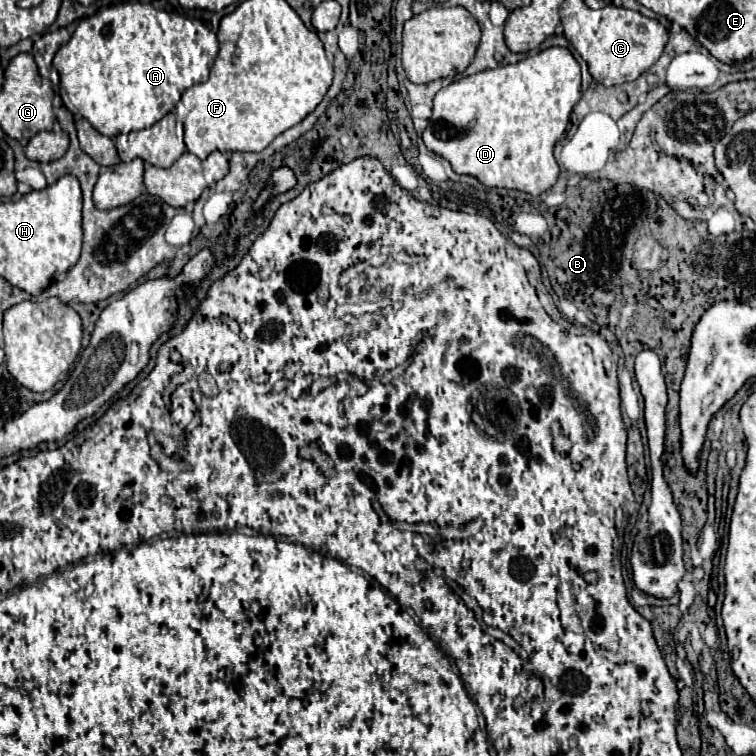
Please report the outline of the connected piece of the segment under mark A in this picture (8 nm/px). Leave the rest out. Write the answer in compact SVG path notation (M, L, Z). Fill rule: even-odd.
M115 3L109 5L106 8L96 12L94 16L88 16L88 18L82 18L70 38L68 44L64 44L58 52L56 52L56 58L54 58L54 66L60 74L59 95L62 99L63 105L76 117L84 118L104 136L118 136L118 134L128 134L132 130L144 130L144 128L150 128L154 126L160 118L164 118L168 112L174 110L176 102L180 100L182 92L194 84L200 84L204 80L208 80L208 72L214 64L214 58L218 54L218 40L216 40L216 34L210 30L207 25L198 19L184 18L184 16L178 16L174 12L166 12L166 10L156 10L152 4L128 4Z

